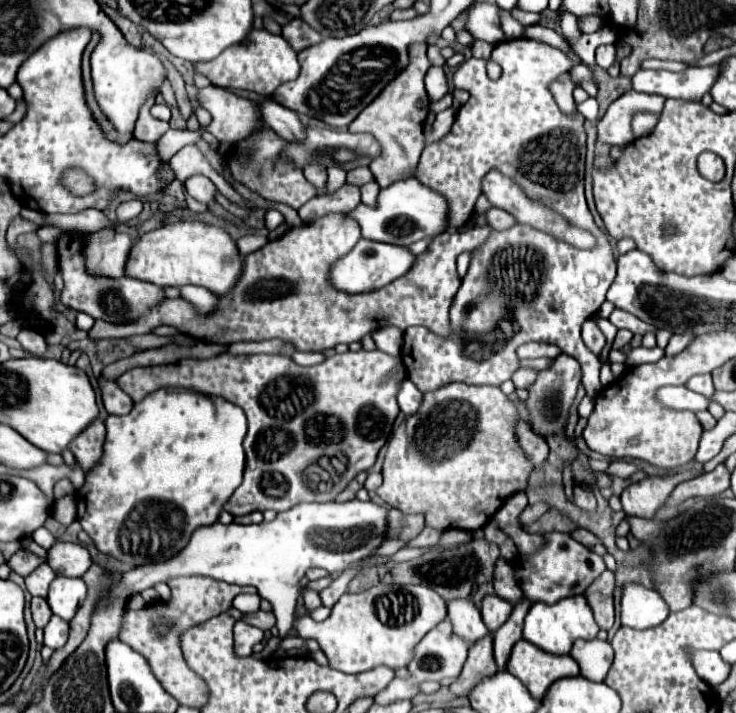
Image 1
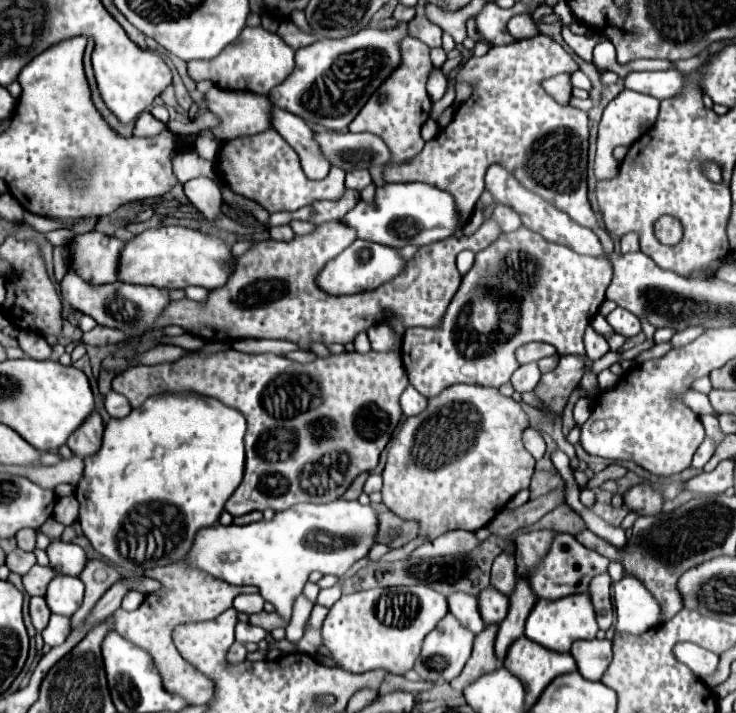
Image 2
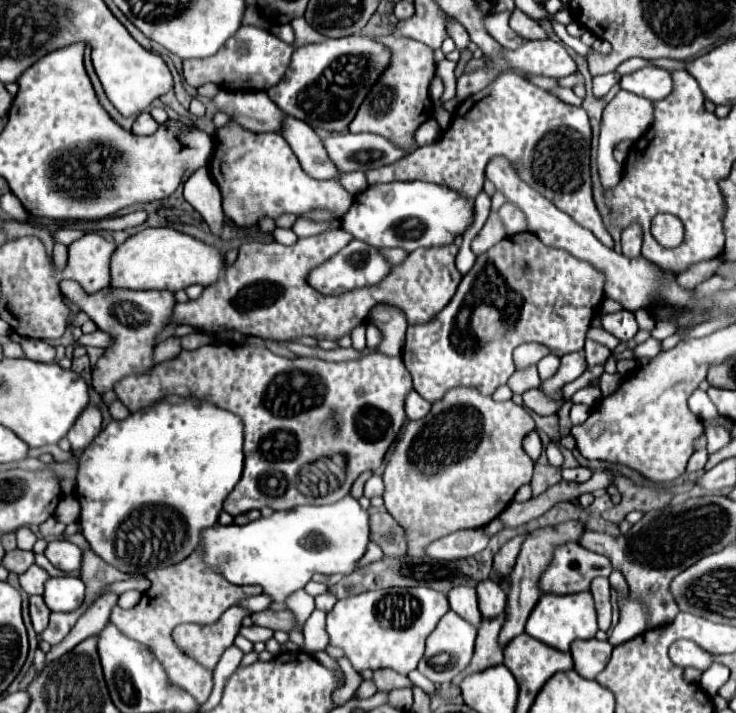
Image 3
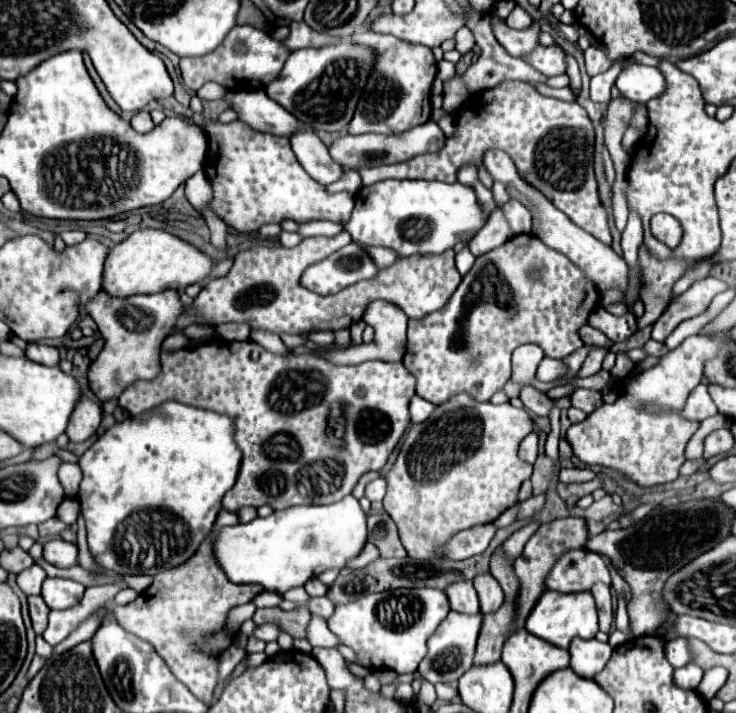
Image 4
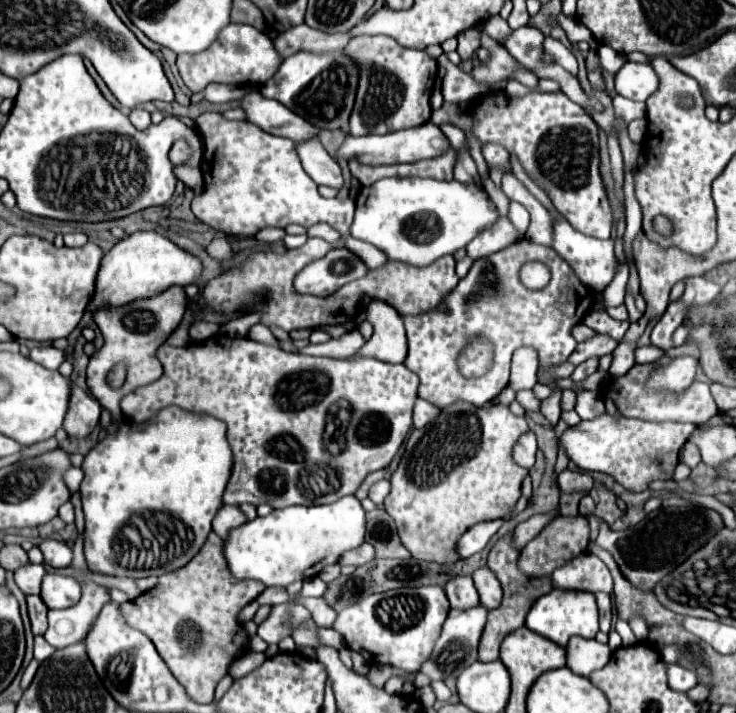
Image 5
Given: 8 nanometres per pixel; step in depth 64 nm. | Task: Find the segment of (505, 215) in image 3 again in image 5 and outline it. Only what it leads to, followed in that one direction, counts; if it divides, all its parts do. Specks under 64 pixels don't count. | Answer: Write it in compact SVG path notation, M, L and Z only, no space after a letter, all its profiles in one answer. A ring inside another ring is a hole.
M510 202L510 206L508 206L508 220L514 224L514 228L520 234L526 234L528 224L530 224L530 214L528 214L528 210L522 204Z

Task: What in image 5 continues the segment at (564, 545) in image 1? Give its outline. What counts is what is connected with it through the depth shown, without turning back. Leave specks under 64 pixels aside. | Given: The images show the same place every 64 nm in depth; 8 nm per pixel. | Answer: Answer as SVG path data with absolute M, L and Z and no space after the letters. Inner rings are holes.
M582 552L572 560L564 562L550 574L550 578L552 586L560 590L606 590L608 594L612 594L612 576L606 564L590 552Z

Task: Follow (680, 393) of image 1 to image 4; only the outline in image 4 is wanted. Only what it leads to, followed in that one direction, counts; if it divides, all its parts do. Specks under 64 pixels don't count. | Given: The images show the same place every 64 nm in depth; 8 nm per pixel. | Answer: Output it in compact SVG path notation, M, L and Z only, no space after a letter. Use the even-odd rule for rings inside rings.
M698 384L692 392L690 392L690 398L686 400L686 406L684 406L684 412L686 418L690 420L706 420L710 416L714 416L718 410L716 410L716 404L712 402L710 394L708 394L708 386L706 384Z

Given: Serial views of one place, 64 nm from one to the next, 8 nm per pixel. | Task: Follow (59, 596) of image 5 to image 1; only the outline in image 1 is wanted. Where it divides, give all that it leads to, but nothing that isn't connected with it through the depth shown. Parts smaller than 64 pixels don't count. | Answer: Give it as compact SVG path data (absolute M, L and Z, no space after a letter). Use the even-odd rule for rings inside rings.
M58 576L50 584L50 592L48 592L46 600L56 616L70 622L74 618L76 610L86 600L86 590L88 588L86 588L86 582L82 578Z

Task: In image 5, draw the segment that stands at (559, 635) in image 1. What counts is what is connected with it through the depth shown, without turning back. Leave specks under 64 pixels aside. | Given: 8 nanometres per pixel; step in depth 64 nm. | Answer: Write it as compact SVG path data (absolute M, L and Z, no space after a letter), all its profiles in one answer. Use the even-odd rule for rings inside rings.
M550 590L548 594L534 600L528 616L526 628L532 632L556 642L558 646L566 646L572 636L594 638L598 632L598 608L596 598L590 592L576 592L576 590Z

